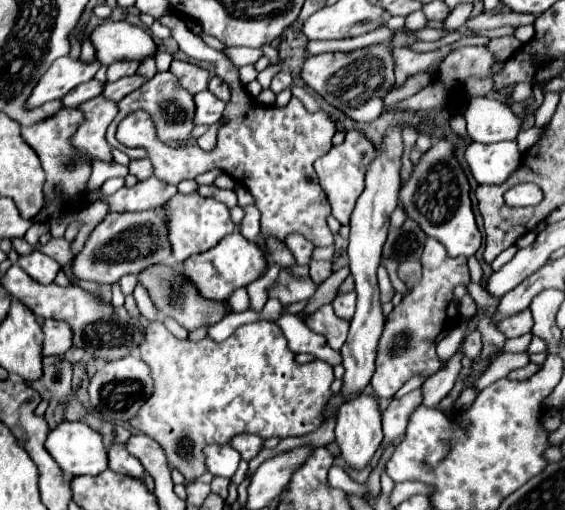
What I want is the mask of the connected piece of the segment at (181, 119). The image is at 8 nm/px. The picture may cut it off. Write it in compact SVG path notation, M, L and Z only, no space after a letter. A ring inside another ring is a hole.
M170 71L156 73L150 81L144 83L144 87L132 91L132 95L126 95L118 105L120 105L120 111L118 111L116 119L110 123L108 133L106 133L106 139L108 139L110 147L120 149L120 151L126 153L130 159L134 159L134 149L124 147L124 145L118 143L118 139L116 139L116 127L118 127L118 123L120 123L126 115L130 115L130 113L134 113L134 111L146 111L146 113L150 113L152 123L154 123L154 127L156 127L156 135L158 135L158 139L160 139L162 143L168 145L170 141L176 141L180 147L186 147L186 145L192 143L194 111L196 111L194 97L192 97L188 91L184 91L184 89L180 87L176 75L172 75Z

